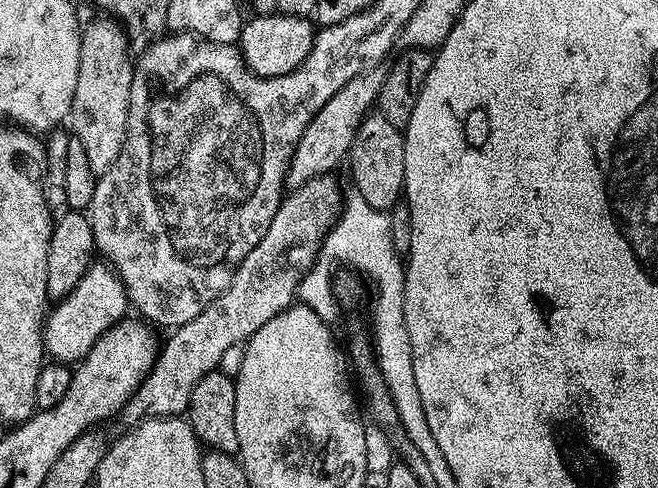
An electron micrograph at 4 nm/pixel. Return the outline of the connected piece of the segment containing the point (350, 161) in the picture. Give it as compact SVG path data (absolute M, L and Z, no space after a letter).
M378 110L369 112L358 126L358 134L354 134L354 142L346 157L346 168L347 164L352 171L355 195L366 198L374 210L391 213L392 207L401 203L406 170L404 133L401 129L390 126L390 122L386 122Z

